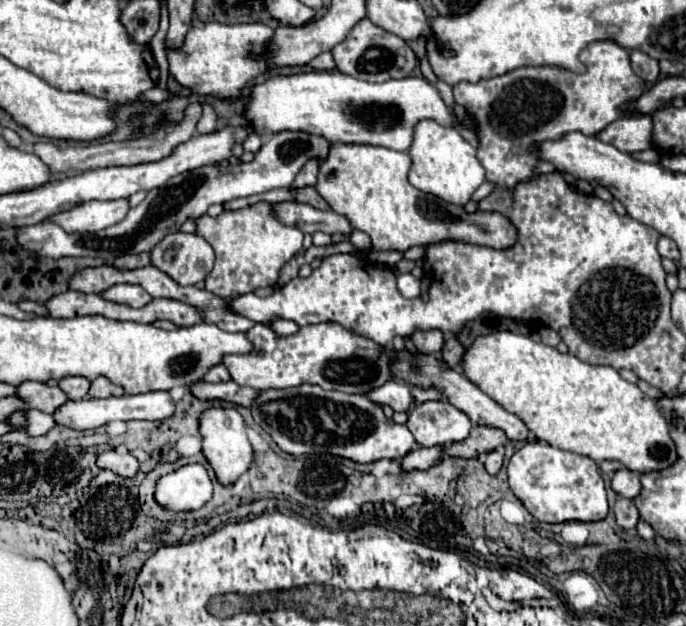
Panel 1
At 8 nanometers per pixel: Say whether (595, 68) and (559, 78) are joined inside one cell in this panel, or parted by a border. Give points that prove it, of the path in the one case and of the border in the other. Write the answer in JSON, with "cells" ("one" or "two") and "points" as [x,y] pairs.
{"cells":"one","points":[[582,77]]}

